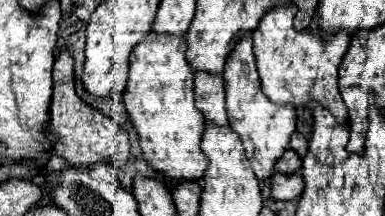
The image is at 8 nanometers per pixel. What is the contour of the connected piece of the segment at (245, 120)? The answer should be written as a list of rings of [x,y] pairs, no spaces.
[[[250,34],[242,36],[232,54],[224,64],[224,86],[226,86],[226,110],[232,130],[236,130],[242,138],[244,150],[258,180],[268,180],[272,176],[274,162],[280,158],[284,148],[288,148],[290,134],[296,130],[296,110],[292,106],[276,106],[266,94],[260,90],[260,78],[256,72],[256,60],[252,52]]]

